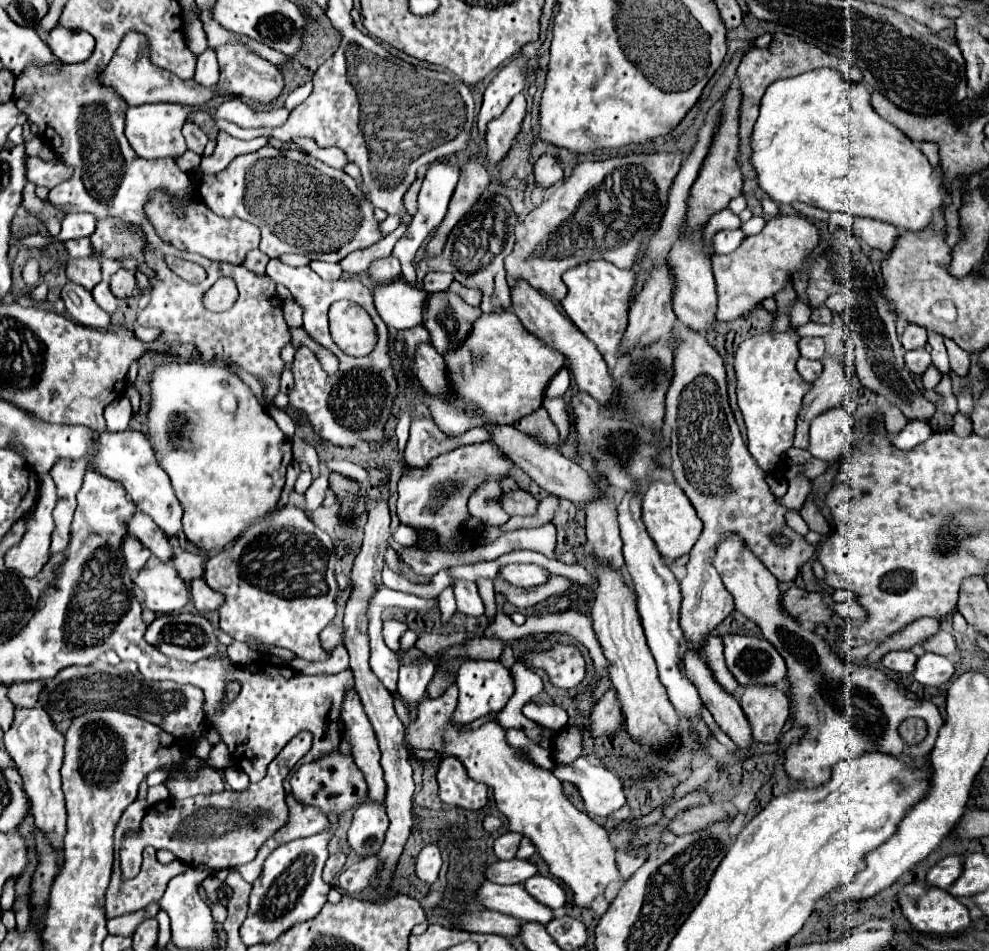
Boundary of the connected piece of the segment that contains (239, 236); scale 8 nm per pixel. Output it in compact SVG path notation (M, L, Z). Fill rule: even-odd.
M189 172L189 182L191 182L191 190L183 200L177 200L175 196L171 196L165 190L155 190L149 194L145 212L147 212L149 222L155 228L157 236L163 242L175 246L177 250L197 252L211 260L221 260L221 262L229 262L229 264L243 264L245 254L259 246L259 228L255 228L253 224L247 224L245 220L221 218L221 216L213 214L211 208L201 200L201 196L197 192L199 178L195 172ZM179 206L185 210L185 216L177 214Z

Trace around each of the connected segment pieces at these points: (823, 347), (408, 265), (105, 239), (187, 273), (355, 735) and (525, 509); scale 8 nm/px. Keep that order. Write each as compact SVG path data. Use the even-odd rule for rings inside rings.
M801 338L799 350L801 350L801 356L803 358L821 360L823 354L827 352L827 344L825 344L823 338Z
M433 164L427 174L425 174L425 180L423 180L423 186L421 186L421 192L419 192L419 198L417 198L417 212L413 216L413 222L409 224L407 232L403 234L403 238L399 238L399 242L395 244L392 254L399 256L401 260L401 268L403 268L403 276L407 278L407 282L414 283L417 280L417 272L415 272L415 254L419 250L419 246L423 244L423 240L429 236L429 232L433 228L437 228L447 212L447 204L453 196L453 190L455 190L455 184L459 180L459 170L453 168L451 164Z
M99 220L97 232L91 236L93 246L107 258L129 258L135 246L143 246L143 238L133 228L123 228L115 220ZM111 250L111 252L109 252Z
M177 258L167 260L169 268L171 268L177 276L181 276L181 278L185 278L185 280L189 280L189 282L203 282L203 280L207 278L207 272L205 272L203 266L193 264L193 262L185 262L183 266L173 266L175 262L177 262Z
M355 690L347 692L341 720L343 720L343 736L347 736L347 740L351 740L351 746L355 748L355 764L367 780L369 798L383 802L387 784L383 780L383 768L379 764L381 752L377 746L377 736Z
M515 490L515 492L507 492L501 496L501 504L503 508L515 516L515 514L521 514L521 516L533 516L537 512L537 506L539 506L539 500L533 498L529 492L525 490Z

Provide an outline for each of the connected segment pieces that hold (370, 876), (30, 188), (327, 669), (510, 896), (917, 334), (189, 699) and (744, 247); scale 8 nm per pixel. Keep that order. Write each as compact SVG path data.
M369 856L367 860L353 864L351 868L347 868L339 874L339 878L337 878L339 890L345 894L359 894L361 890L365 890L369 886L371 880L375 880L379 868L381 868L381 864L375 856Z
M27 182L23 188L23 206L33 212L33 214L39 214L43 210L43 200L38 196L35 196L35 184Z
M344 645L335 646L331 652L331 662L305 662L305 660L293 660L291 668L301 674L337 674L347 670L349 666L349 656Z
M483 882L483 888L477 894L477 900L489 910L499 910L523 922L537 922L537 924L547 926L555 918L553 910L537 902L525 890L523 884L501 886L495 882Z
M907 324L907 328L901 334L901 344L905 350L917 350L927 346L927 330L917 324Z
M107 662L65 668L59 672L59 676L55 676L55 680L47 682L47 688L43 688L39 696L39 704L47 708L55 722L71 720L93 710L117 710L157 724L173 738L189 740L203 732L203 692L199 692L199 688L177 682L151 684L141 676L117 674L117 668L109 666Z
M775 216L771 220L767 220L765 228L755 234L755 236L747 236L741 246L727 254L727 256L719 256L713 254L713 264L715 264L715 286L717 286L717 320L735 320L739 316L745 316L755 304L763 302L769 296L775 296L787 282L787 274L791 276L795 270L799 270L803 258L817 246L819 242L819 232L813 224L809 224L805 218L799 216Z

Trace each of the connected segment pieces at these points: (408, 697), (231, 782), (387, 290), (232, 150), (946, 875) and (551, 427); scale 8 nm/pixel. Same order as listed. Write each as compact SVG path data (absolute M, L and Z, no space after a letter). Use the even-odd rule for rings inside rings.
M423 660L423 664L405 664L399 668L399 694L407 702L411 714L415 716L415 708L423 698L427 684L435 674L435 664Z
M229 766L223 778L225 778L225 784L233 790L245 790L249 786L249 776L239 766Z
M403 276L391 284L375 286L373 292L379 316L393 330L415 328L421 324L421 310L425 296L427 296L425 292L411 288Z
M219 132L219 136L217 136L217 148L215 148L215 152L211 156L203 156L201 168L203 168L205 174L219 172L219 170L227 168L227 164L235 156L241 156L241 154L247 154L247 152L255 152L255 150L259 150L263 146L269 146L267 138L239 140L239 138L229 136L227 132Z
M945 856L941 862L937 862L931 868L925 884L945 890L961 876L961 872L963 872L963 858L961 856Z
M543 406L539 410L531 412L529 416L525 416L523 420L519 420L515 424L515 428L529 434L529 436L533 436L539 442L545 442L545 444L555 444L557 436L559 436L555 424L551 422L551 418L549 418L549 414Z

